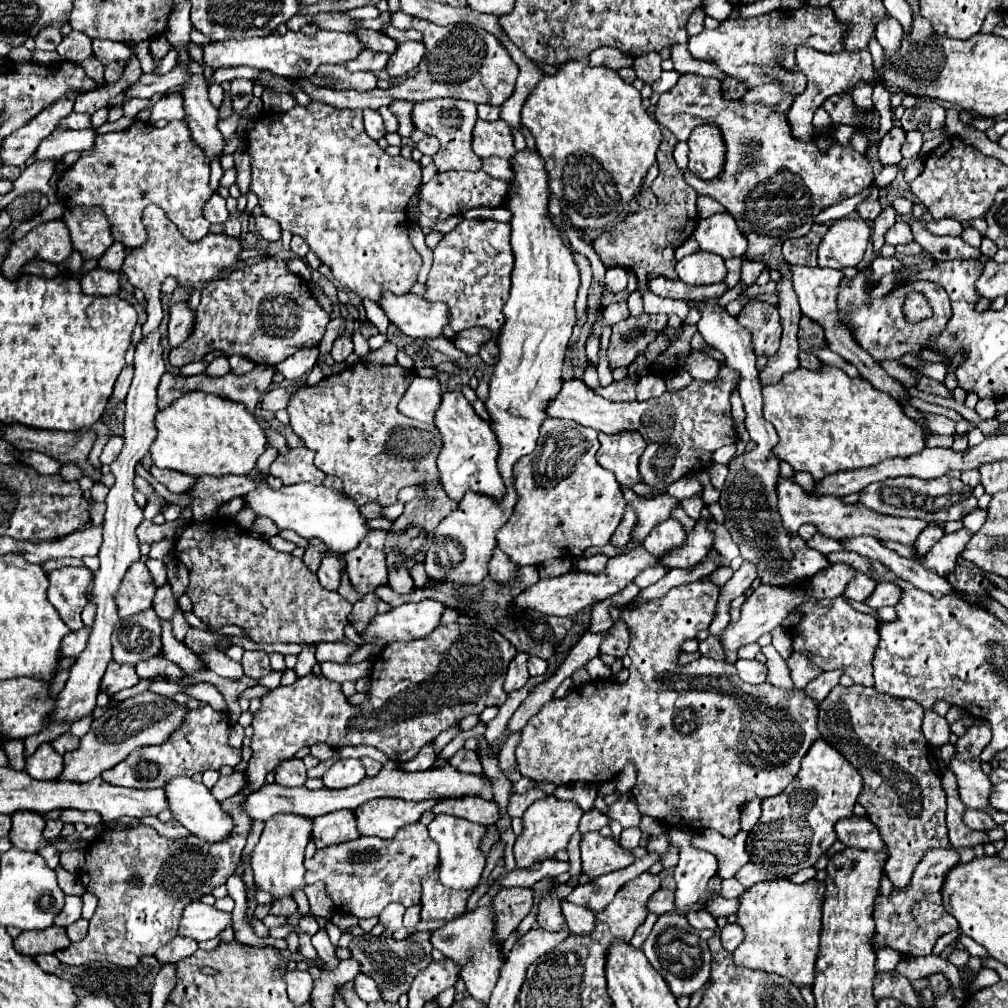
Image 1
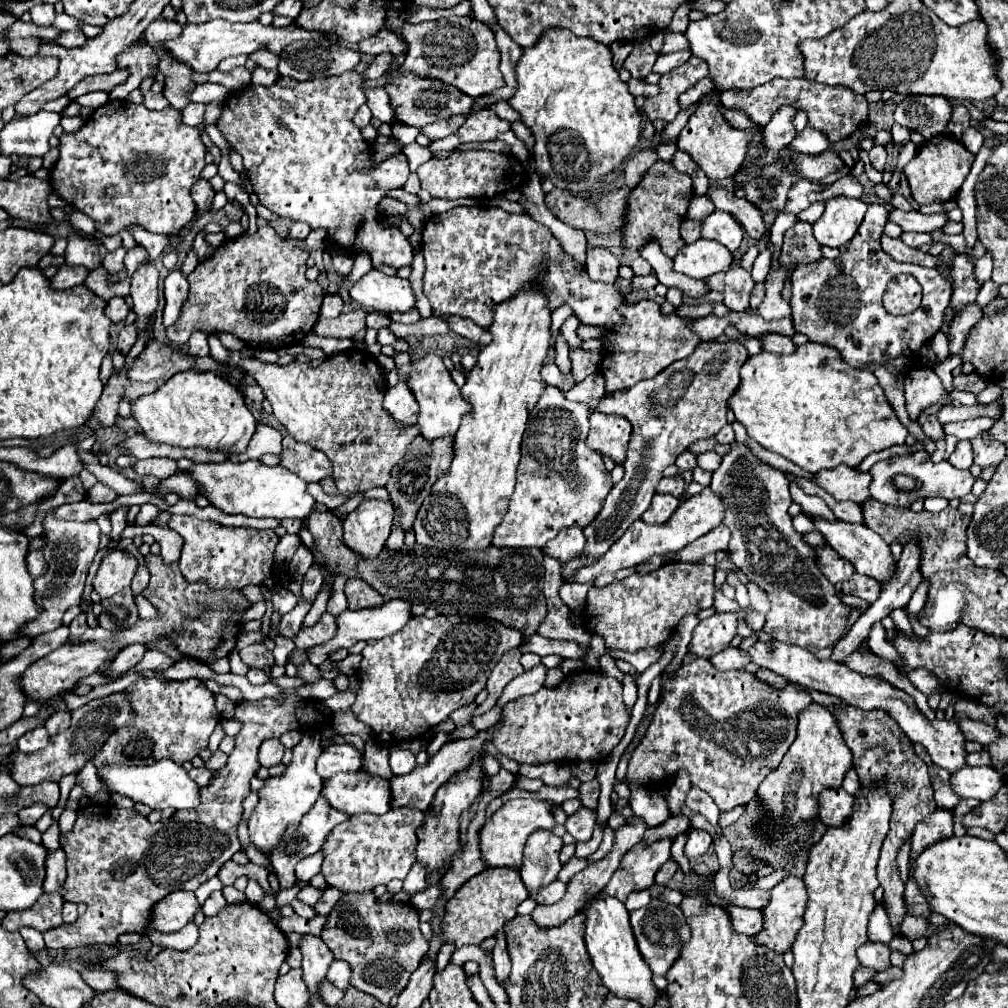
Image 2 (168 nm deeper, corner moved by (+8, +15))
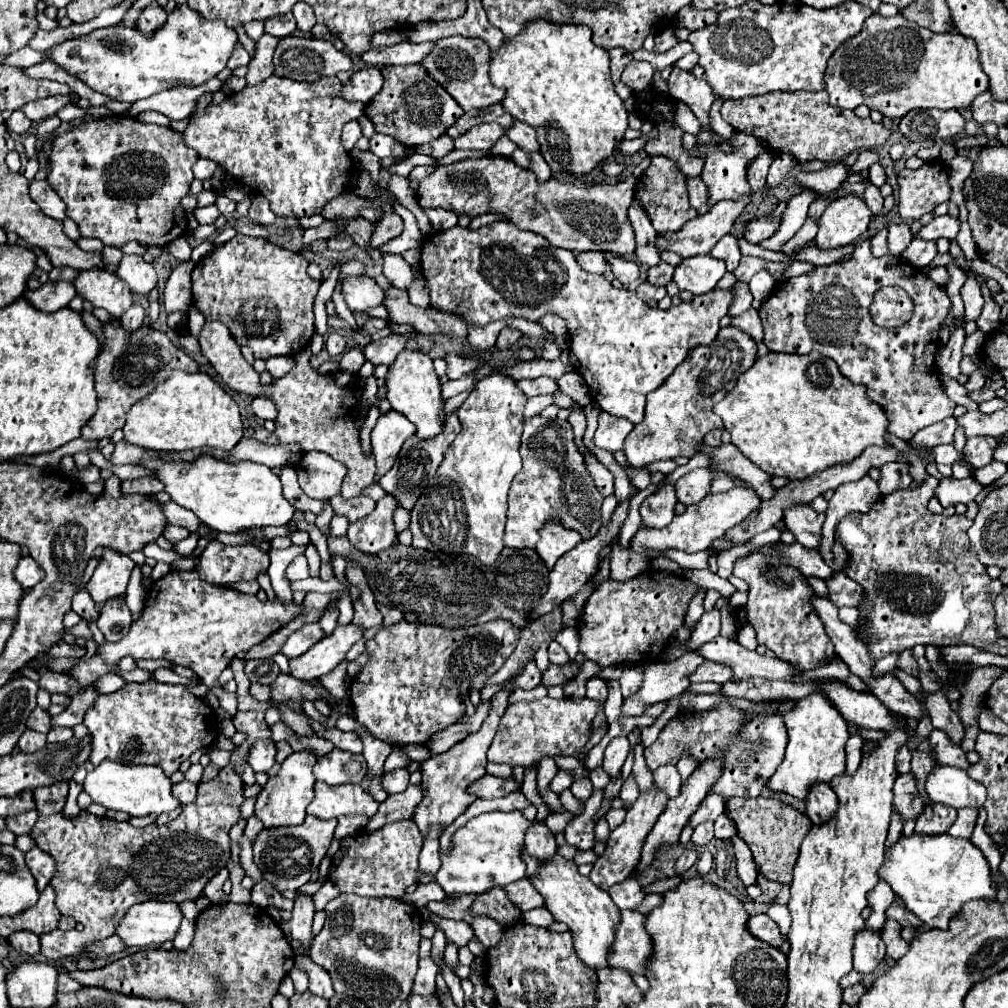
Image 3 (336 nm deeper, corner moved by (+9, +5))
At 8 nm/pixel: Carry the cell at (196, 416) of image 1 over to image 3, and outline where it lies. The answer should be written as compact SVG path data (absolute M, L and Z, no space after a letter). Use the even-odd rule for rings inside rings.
M176 370L166 382L158 384L128 410L124 438L130 444L160 452L182 452L204 446L232 450L242 438L240 408L226 388L206 372L188 374Z

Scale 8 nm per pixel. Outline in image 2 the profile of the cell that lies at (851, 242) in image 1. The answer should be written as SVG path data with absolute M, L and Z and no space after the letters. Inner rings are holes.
M831 198L825 202L823 216L813 224L813 236L821 246L841 248L857 232L867 204L853 198Z

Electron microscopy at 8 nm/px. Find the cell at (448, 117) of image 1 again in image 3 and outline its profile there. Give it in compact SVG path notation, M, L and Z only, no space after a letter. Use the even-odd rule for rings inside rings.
M422 64L384 66L382 74L384 88L370 100L364 114L372 120L378 134L392 136L406 148L416 148L436 140L464 114L456 100L442 86L438 86L430 74L426 74Z

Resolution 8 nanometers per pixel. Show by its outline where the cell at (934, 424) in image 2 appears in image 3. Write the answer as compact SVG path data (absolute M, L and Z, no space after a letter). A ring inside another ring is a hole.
M944 444L942 448L934 448L934 454L936 454L936 462L940 464L956 464L956 462L964 462L962 454L956 452L956 448L952 444Z

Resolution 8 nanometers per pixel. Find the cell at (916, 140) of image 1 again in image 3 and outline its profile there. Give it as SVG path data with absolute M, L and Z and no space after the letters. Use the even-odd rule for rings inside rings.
M860 152L858 154L858 160L850 166L850 174L858 174L858 172L862 172L862 170L866 170L870 164L874 164L878 160L878 154L874 154L874 152Z

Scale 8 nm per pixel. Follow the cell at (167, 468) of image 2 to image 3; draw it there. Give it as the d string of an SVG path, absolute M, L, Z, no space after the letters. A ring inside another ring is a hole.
M146 476L138 480L124 480L120 484L122 494L142 494L142 496L154 496L156 492L162 492L164 486L156 476Z

